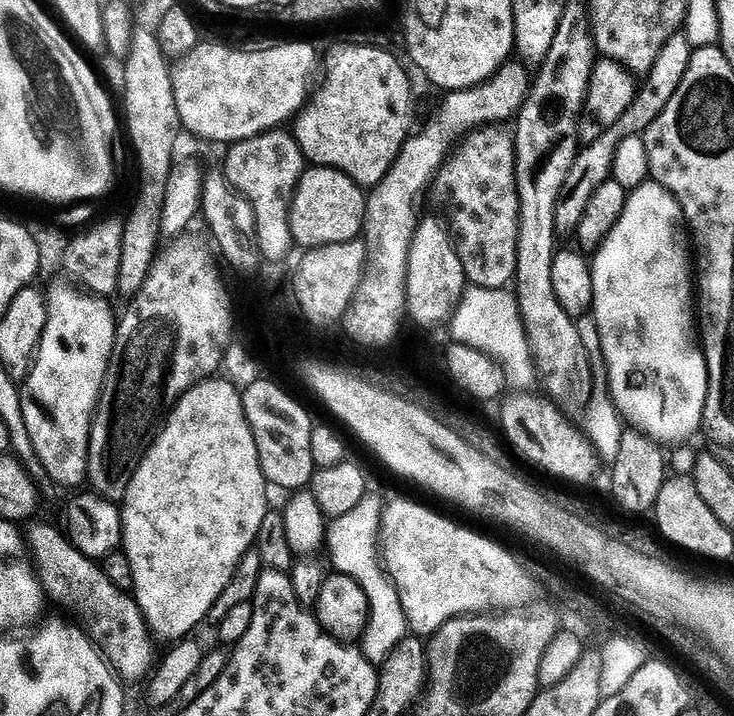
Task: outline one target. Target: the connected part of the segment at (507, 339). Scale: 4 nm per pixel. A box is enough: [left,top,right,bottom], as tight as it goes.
[450,287,534,380]

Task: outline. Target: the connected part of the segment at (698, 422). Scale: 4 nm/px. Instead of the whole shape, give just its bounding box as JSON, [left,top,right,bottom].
[591,182,708,442]

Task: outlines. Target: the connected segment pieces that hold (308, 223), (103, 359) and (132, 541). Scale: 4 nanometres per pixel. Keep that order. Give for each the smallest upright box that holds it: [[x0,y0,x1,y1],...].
[[292,166,365,250],[20,288,118,488],[122,378,270,642]]

